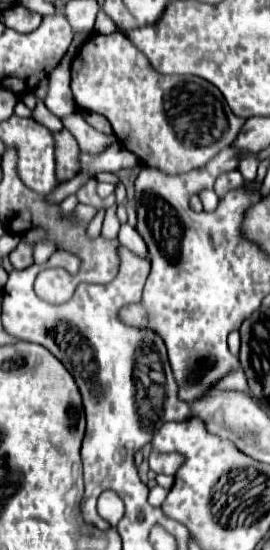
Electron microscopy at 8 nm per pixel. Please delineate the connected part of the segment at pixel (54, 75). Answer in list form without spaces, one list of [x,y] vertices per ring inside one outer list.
[[[81,34],[75,36],[71,48],[67,50],[67,54],[63,56],[63,60],[57,64],[57,68],[51,72],[49,76],[49,86],[47,86],[47,96],[45,96],[45,106],[55,114],[55,116],[67,116],[73,112],[75,102],[73,102],[73,94],[69,88],[69,68],[71,68],[71,60],[73,56],[79,52],[79,48],[83,46],[83,42],[89,38],[89,34]]]

